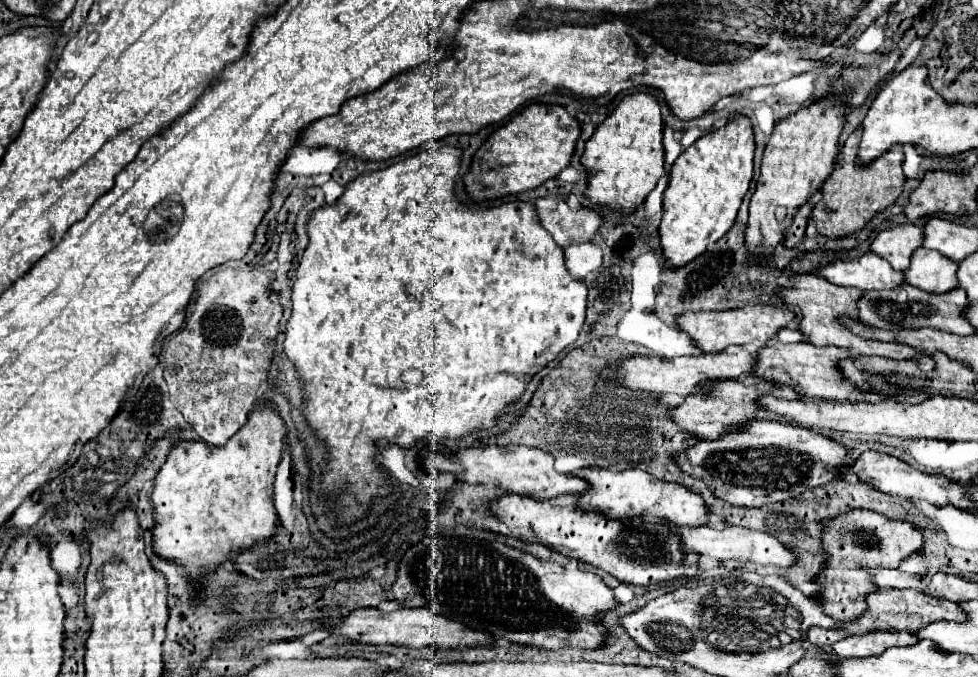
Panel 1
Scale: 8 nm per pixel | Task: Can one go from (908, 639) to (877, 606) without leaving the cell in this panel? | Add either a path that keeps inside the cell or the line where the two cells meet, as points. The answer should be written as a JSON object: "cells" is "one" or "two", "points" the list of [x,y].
{"cells":"two","points":[[832,646],[846,637],[863,635],[874,631],[907,631],[908,633],[915,634]]}

